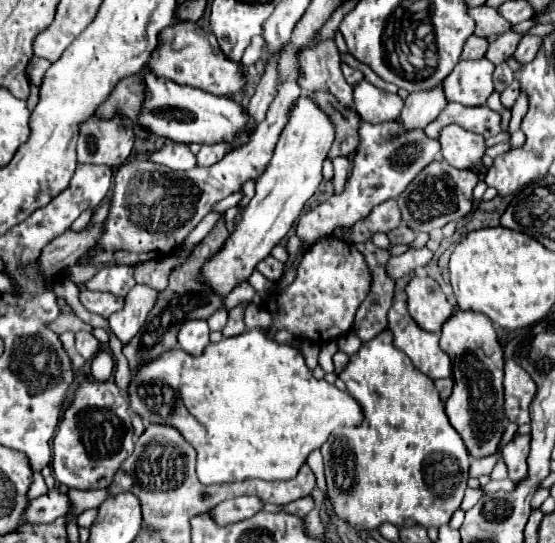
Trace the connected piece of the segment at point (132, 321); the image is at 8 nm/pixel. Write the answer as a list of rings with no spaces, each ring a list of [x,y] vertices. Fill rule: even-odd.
[[[136,284],[134,290],[130,290],[126,296],[124,310],[110,316],[110,330],[122,344],[130,342],[138,334],[148,312],[156,302],[156,296],[158,296],[156,290]]]

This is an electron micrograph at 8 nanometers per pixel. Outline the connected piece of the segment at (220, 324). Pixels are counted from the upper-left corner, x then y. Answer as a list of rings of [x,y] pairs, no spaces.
[[[218,308],[208,320],[208,328],[210,332],[216,332],[216,330],[222,330],[226,326],[226,308]]]

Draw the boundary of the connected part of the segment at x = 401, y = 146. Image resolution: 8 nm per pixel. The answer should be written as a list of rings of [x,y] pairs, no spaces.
[[[360,120],[360,146],[356,148],[354,156],[352,156],[352,172],[348,176],[346,188],[340,196],[332,196],[330,200],[322,202],[320,206],[316,206],[310,212],[304,212],[298,220],[296,226],[296,234],[304,240],[308,240],[310,244],[318,242],[320,238],[326,238],[332,234],[332,230],[336,226],[354,226],[358,220],[364,220],[374,206],[396,198],[398,194],[404,192],[404,188],[420,174],[420,170],[424,170],[428,164],[432,164],[434,160],[440,158],[440,140],[438,138],[428,138],[424,134],[424,130],[400,130],[400,126],[396,126],[396,122],[382,122],[382,124],[370,124]]]

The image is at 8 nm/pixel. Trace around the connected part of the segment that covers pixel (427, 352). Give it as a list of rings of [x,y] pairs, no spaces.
[[[402,294],[394,300],[392,308],[388,310],[388,330],[394,336],[394,346],[402,350],[422,374],[432,380],[446,378],[452,374],[450,358],[438,346],[440,334],[420,330],[420,326],[412,322],[406,310],[406,298]]]

